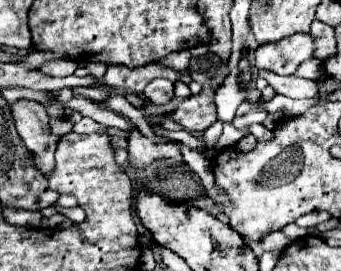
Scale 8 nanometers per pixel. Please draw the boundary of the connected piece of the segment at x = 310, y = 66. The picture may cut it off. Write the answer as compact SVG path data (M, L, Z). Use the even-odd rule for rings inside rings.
M314 57L314 59L308 59L308 61L304 61L304 63L296 69L294 75L306 75L306 79L314 79L314 81L318 81L318 79L324 77L322 61L316 59L316 57Z

